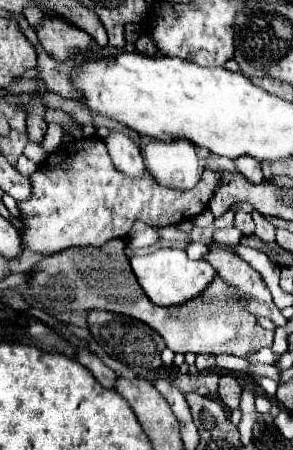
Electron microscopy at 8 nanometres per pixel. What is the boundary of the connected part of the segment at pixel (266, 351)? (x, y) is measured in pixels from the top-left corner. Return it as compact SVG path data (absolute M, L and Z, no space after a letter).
M261 348L259 352L249 354L247 360L249 360L249 362L261 362L261 364L273 364L273 362L277 360L277 354L275 354L271 348Z

